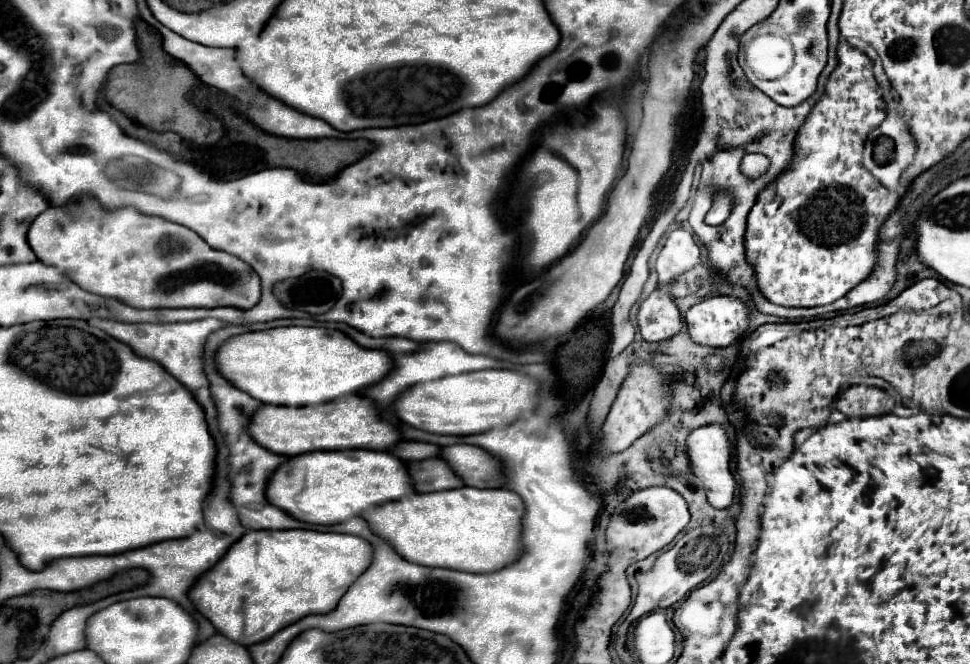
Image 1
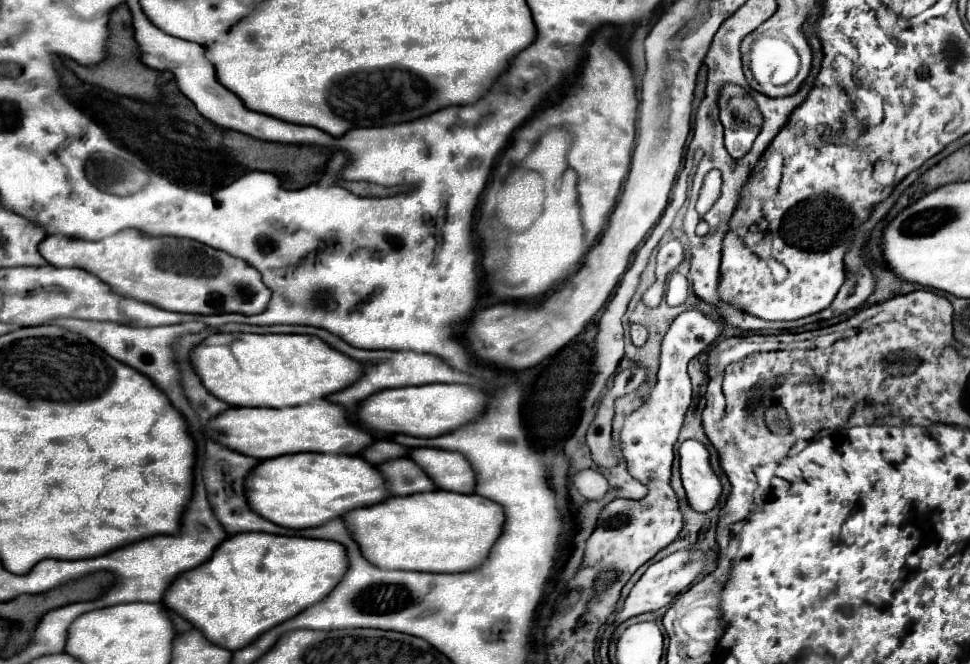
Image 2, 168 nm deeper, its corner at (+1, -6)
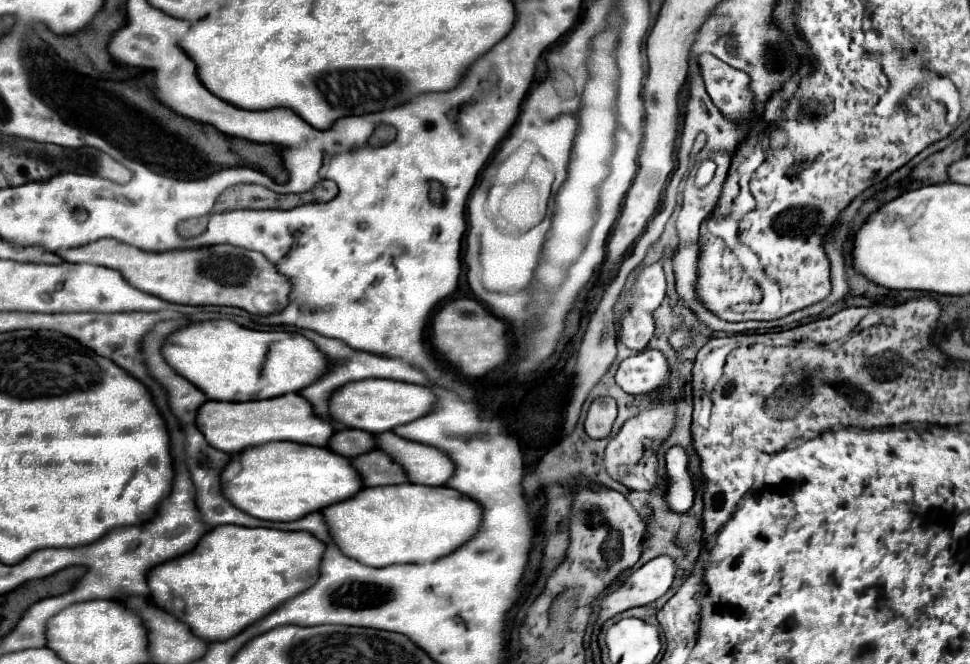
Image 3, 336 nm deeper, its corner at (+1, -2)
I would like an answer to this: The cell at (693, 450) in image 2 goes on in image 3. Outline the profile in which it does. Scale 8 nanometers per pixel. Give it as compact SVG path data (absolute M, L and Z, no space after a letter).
M676 445L666 453L666 471L668 471L666 501L670 509L678 513L684 513L694 505L696 489L688 465L690 465L690 455L682 445Z

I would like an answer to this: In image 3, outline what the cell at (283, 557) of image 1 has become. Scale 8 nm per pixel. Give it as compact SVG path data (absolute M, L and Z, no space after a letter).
M214 527L208 531L196 551L190 551L178 559L162 563L148 573L148 585L152 589L152 599L168 613L176 615L184 621L192 633L206 641L224 641L232 639L236 631L244 631L256 623L256 619L280 607L292 599L292 595L300 595L320 579L320 563L324 555L324 543L306 531L280 531L280 529L264 529L264 527Z

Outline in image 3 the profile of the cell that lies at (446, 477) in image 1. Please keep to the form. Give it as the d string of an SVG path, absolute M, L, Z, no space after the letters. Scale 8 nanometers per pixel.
M370 451L352 459L352 465L362 475L366 487L382 487L382 485L400 485L410 483L404 469L384 451Z

